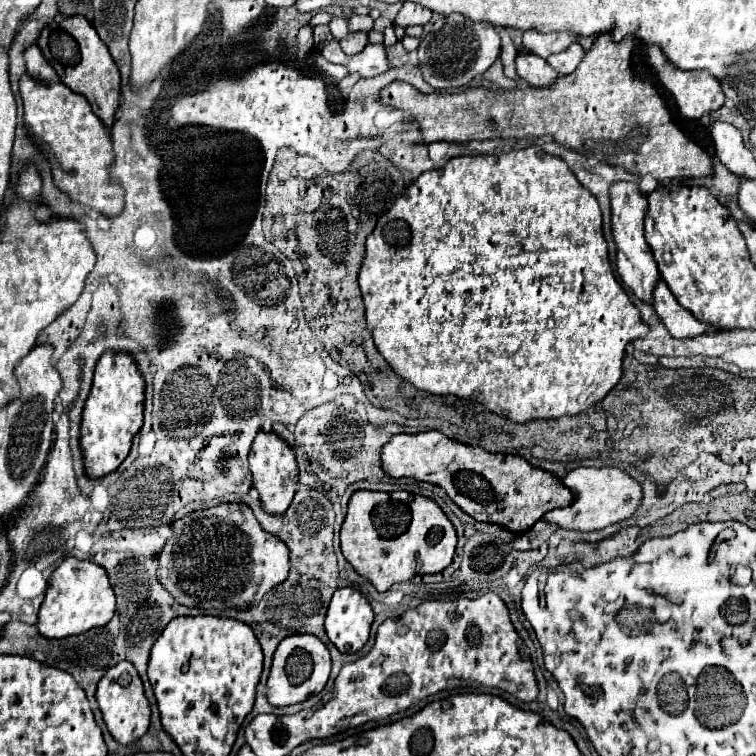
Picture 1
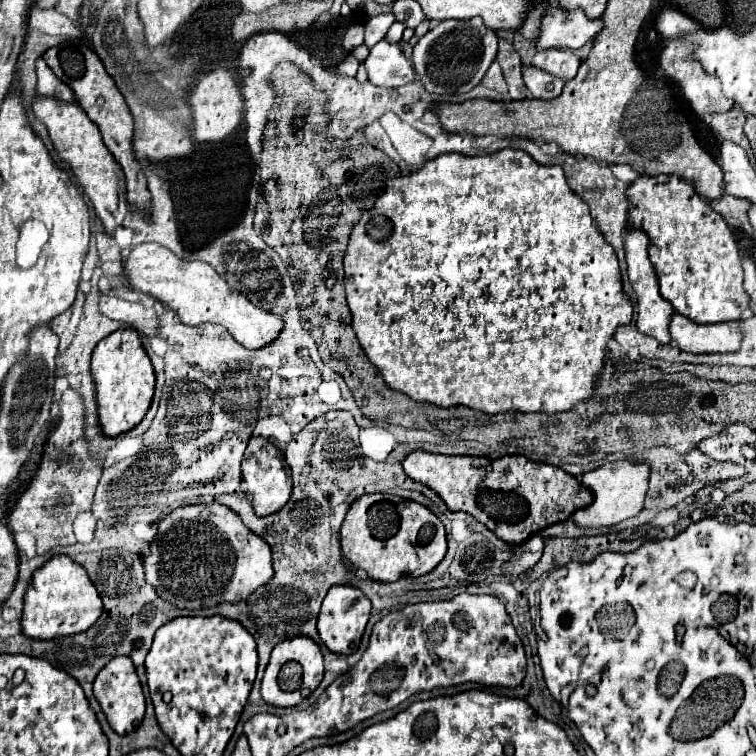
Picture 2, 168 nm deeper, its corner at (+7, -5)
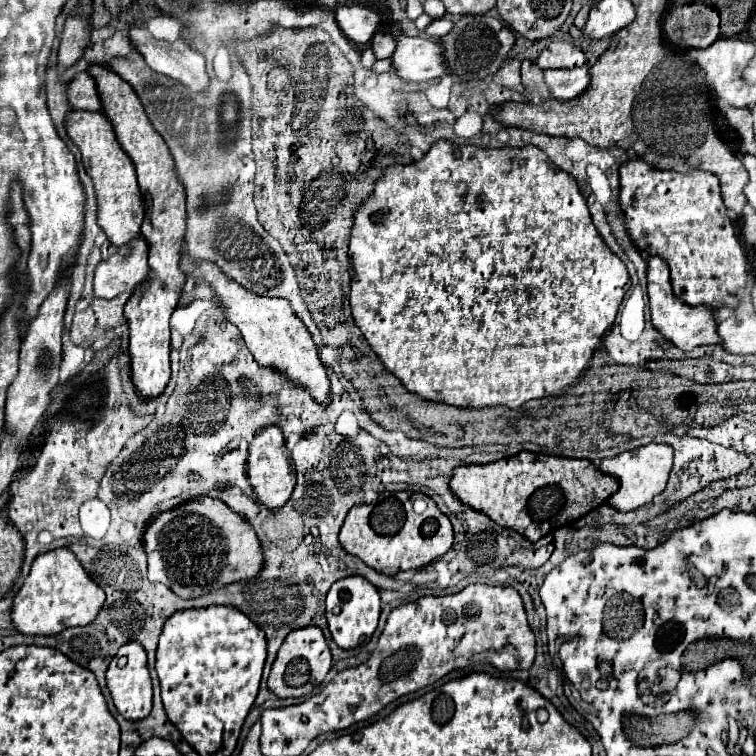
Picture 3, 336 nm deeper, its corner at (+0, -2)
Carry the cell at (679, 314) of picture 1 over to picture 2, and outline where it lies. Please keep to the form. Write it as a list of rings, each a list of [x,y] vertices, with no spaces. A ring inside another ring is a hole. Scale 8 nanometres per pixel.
[[[679,313],[671,319],[671,335],[679,349],[689,353],[735,353],[741,349],[741,321],[719,325],[693,323]]]

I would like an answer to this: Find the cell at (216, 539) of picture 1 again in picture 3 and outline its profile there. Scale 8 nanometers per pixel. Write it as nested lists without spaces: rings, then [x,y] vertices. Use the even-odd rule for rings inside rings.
[[[194,498],[162,512],[144,534],[150,582],[166,584],[180,598],[214,594],[222,586],[250,580],[262,572],[264,554],[254,528],[222,500]]]

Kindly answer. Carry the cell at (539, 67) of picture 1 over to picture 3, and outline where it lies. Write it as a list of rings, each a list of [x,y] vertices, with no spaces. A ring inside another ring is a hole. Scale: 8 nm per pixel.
[[[572,68],[572,70],[544,70],[544,82],[556,100],[572,100],[580,96],[588,82],[590,74],[588,68]]]

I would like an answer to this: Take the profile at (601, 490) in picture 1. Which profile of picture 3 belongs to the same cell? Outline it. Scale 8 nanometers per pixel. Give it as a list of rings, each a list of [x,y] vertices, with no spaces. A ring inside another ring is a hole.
[[[648,444],[636,450],[628,450],[622,452],[620,456],[614,458],[606,458],[600,462],[598,466],[604,474],[612,476],[618,480],[618,492],[612,494],[608,498],[608,506],[612,506],[618,512],[630,512],[636,510],[648,502],[654,500],[654,496],[658,496],[664,488],[666,488],[666,480],[672,468],[672,448],[668,444]]]

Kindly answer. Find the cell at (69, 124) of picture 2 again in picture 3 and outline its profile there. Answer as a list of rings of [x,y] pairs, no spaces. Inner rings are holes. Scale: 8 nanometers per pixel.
[[[72,110],[64,120],[68,138],[78,146],[82,152],[82,164],[86,174],[94,182],[96,200],[98,200],[98,226],[104,230],[106,238],[114,246],[122,246],[130,242],[136,234],[140,234],[140,224],[144,218],[142,194],[136,184],[136,170],[128,154],[120,148],[110,120],[102,112],[86,112],[86,110]]]

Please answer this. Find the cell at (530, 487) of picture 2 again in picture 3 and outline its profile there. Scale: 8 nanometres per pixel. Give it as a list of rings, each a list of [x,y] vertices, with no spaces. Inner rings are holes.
[[[518,452],[492,464],[458,466],[452,470],[448,486],[460,502],[486,514],[496,524],[520,532],[530,542],[538,542],[550,534],[550,528],[554,532],[556,528],[572,524],[604,504],[618,490],[618,482],[602,474],[590,460],[534,452]]]

